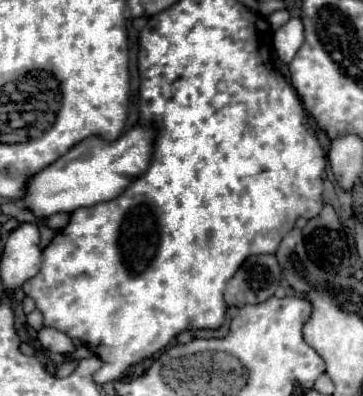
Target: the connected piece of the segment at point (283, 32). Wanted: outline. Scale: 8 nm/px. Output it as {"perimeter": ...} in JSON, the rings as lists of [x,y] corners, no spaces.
{"perimeter":[[[291,18],[275,32],[275,52],[283,62],[291,62],[305,40],[301,18]]]}

